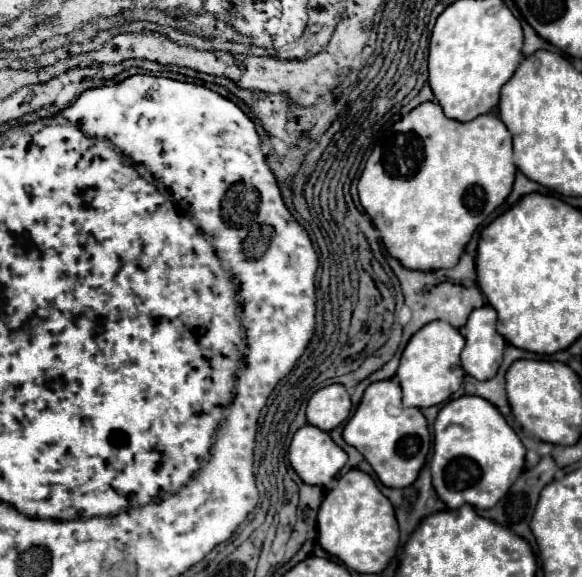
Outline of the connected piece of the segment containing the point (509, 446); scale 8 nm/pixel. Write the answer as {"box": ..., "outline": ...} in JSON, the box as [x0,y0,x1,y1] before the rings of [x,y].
{"box":[430,396,524,508],"outline":[[[460,396],[446,402],[438,412],[430,472],[436,494],[448,508],[464,504],[492,508],[524,470],[524,456],[524,444],[492,402],[480,396]]]}

